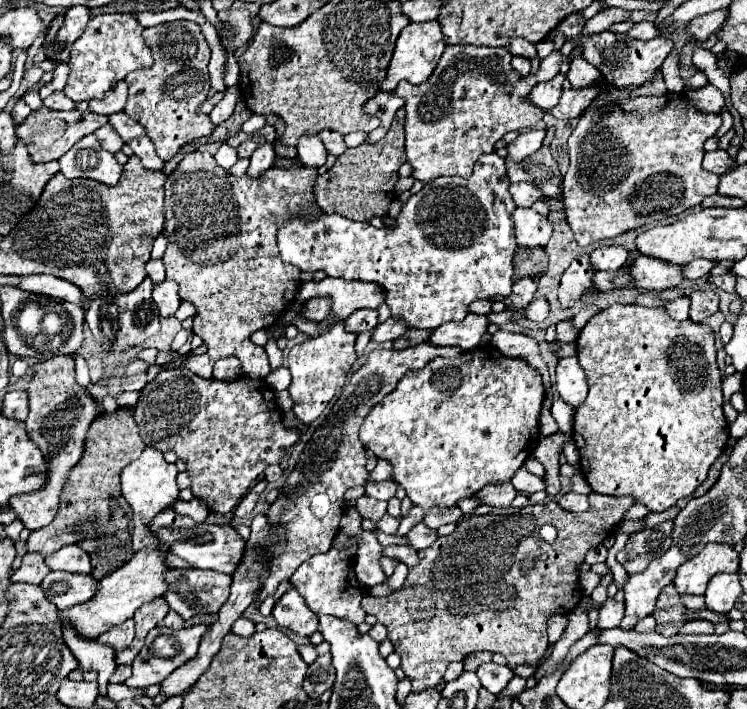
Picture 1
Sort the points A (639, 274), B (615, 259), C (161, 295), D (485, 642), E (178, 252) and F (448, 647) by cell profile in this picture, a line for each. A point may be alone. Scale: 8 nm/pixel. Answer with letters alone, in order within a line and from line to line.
A
B
C
D F
E

